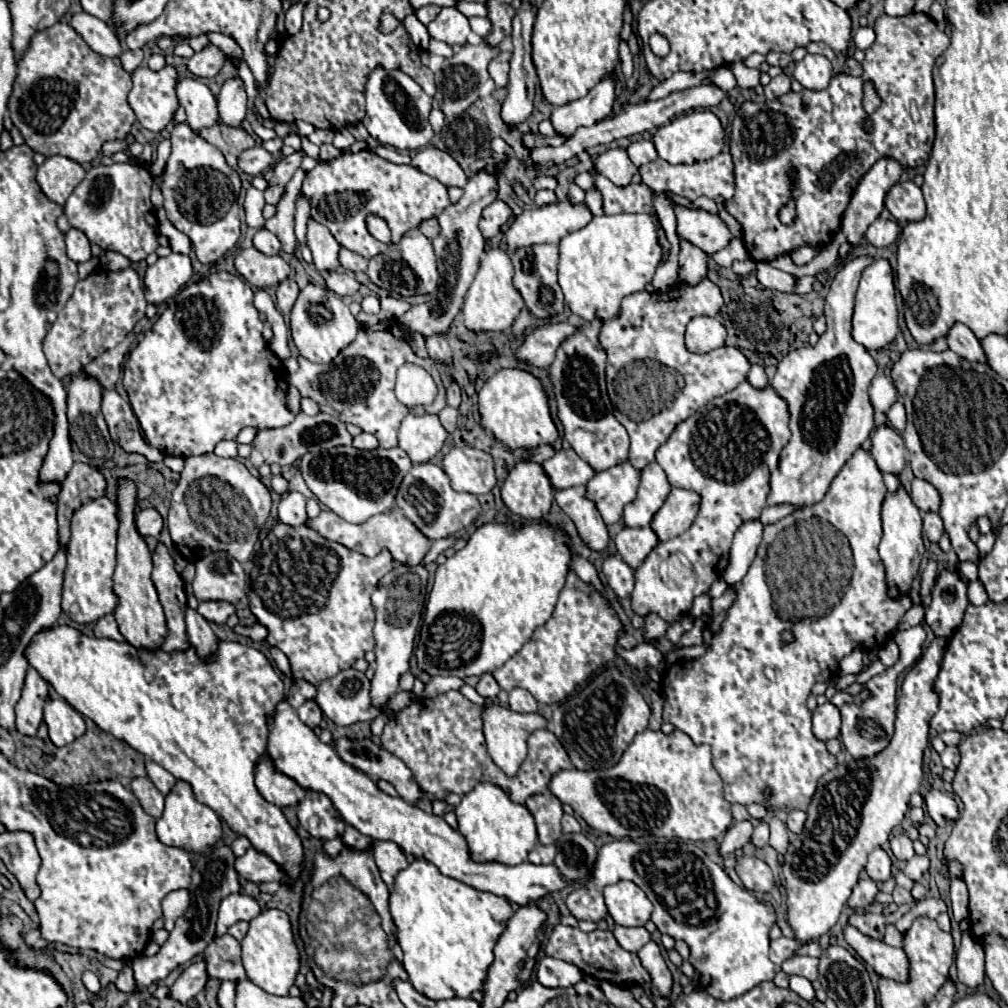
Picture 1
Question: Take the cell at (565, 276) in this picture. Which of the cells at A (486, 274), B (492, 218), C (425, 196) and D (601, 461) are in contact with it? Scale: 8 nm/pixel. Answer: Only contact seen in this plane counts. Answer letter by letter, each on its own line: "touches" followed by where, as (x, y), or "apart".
A: apart
B: apart
C: apart
D: touches (594, 319)

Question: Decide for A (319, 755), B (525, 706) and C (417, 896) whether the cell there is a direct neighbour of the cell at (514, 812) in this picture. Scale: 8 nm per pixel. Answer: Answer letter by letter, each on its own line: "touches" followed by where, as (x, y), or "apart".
A: touches (488, 861)
B: apart
C: apart

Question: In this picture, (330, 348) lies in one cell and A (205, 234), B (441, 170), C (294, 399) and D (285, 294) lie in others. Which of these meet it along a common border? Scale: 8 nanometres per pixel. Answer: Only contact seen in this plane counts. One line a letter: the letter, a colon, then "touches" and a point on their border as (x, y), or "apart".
A: apart
B: apart
C: apart
D: touches (294, 302)

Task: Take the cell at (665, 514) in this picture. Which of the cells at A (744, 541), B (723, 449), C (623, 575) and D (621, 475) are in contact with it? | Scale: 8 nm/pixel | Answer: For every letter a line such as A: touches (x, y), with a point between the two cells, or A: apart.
A: apart
B: touches (696, 513)
C: apart
D: apart

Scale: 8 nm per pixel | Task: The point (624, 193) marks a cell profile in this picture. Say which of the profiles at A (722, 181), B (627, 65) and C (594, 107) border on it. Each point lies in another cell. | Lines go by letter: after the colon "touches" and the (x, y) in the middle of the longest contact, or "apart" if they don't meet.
A: touches (648, 186)
B: apart
C: apart

